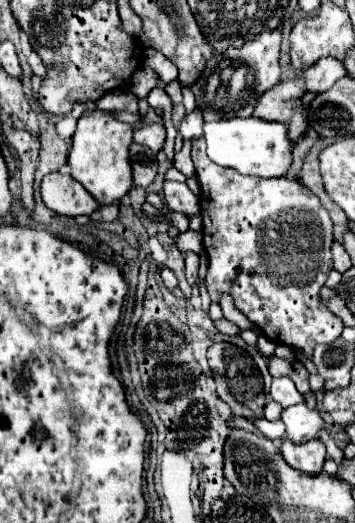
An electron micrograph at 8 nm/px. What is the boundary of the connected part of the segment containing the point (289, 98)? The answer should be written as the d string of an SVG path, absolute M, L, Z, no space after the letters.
M300 76L288 82L280 82L276 84L276 88L260 96L252 116L286 124L288 140L298 142L306 132L306 122L302 116L304 110L302 94L304 94L304 80L300 80Z

